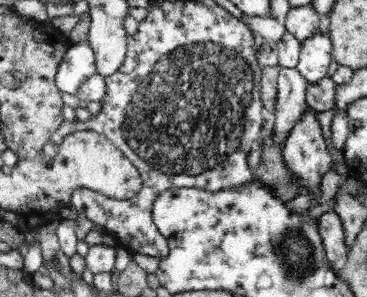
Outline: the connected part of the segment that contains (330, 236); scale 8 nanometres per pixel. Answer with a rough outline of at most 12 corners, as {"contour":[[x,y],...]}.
{"contour":[[334,211],[318,219],[318,232],[332,268],[343,268],[350,248]]}

